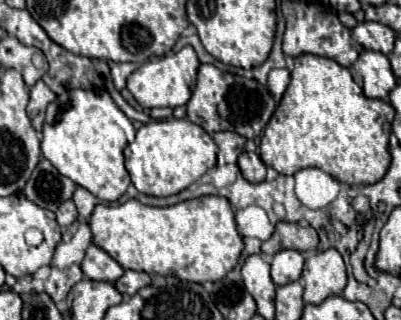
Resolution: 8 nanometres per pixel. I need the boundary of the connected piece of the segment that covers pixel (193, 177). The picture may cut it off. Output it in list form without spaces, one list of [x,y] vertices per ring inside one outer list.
[[[172,118],[172,120],[154,120],[144,124],[134,142],[130,142],[124,150],[126,170],[132,178],[132,184],[138,192],[148,196],[172,196],[202,178],[202,174],[216,164],[218,146],[210,138],[210,134],[188,118]]]

